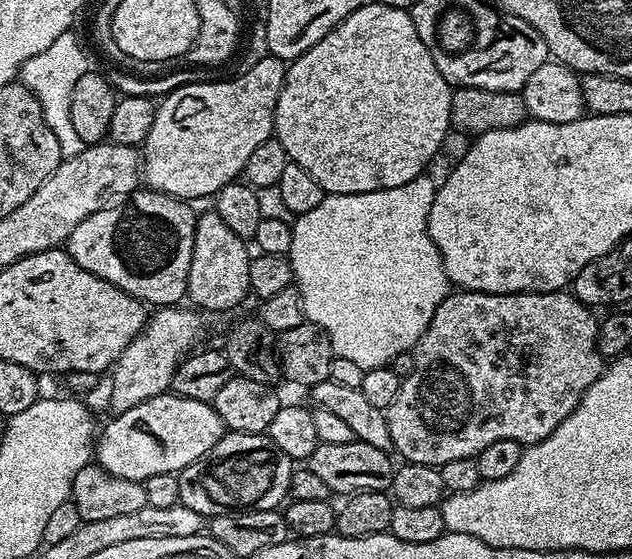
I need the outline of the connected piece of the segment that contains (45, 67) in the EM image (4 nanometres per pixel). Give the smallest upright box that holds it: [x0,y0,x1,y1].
[19,31,91,158]

